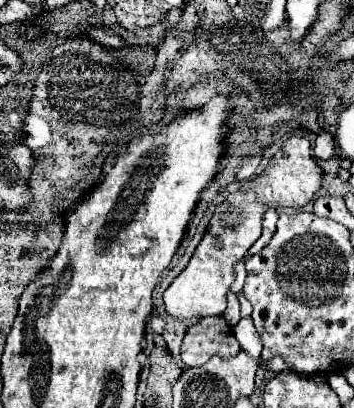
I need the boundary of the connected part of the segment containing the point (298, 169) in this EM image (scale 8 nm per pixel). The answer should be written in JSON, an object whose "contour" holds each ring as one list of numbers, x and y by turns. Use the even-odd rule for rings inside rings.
{"contour":[[289,137,285,145,273,155,265,171,255,179,243,183,237,197,228,197,215,210,205,237,195,249,185,271,163,293,165,311,173,319,201,319,223,315,227,307,227,293,235,281,233,265,247,255,247,249,261,237,261,221,269,209,301,209,317,197,321,189,323,169,311,155,311,143,305,137]]}

